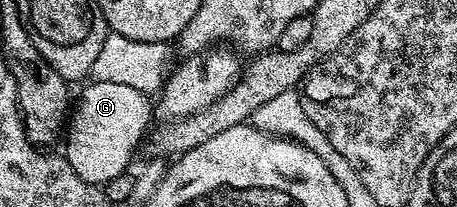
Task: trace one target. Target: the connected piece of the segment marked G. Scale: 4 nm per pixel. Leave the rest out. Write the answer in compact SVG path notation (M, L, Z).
M99 81L90 84L84 89L78 105L76 102L68 124L65 156L79 177L88 183L104 185L107 180L113 180L128 170L131 157L123 152L142 142L146 134L147 120L152 120L153 117L153 101L146 92L134 89L131 85Z

